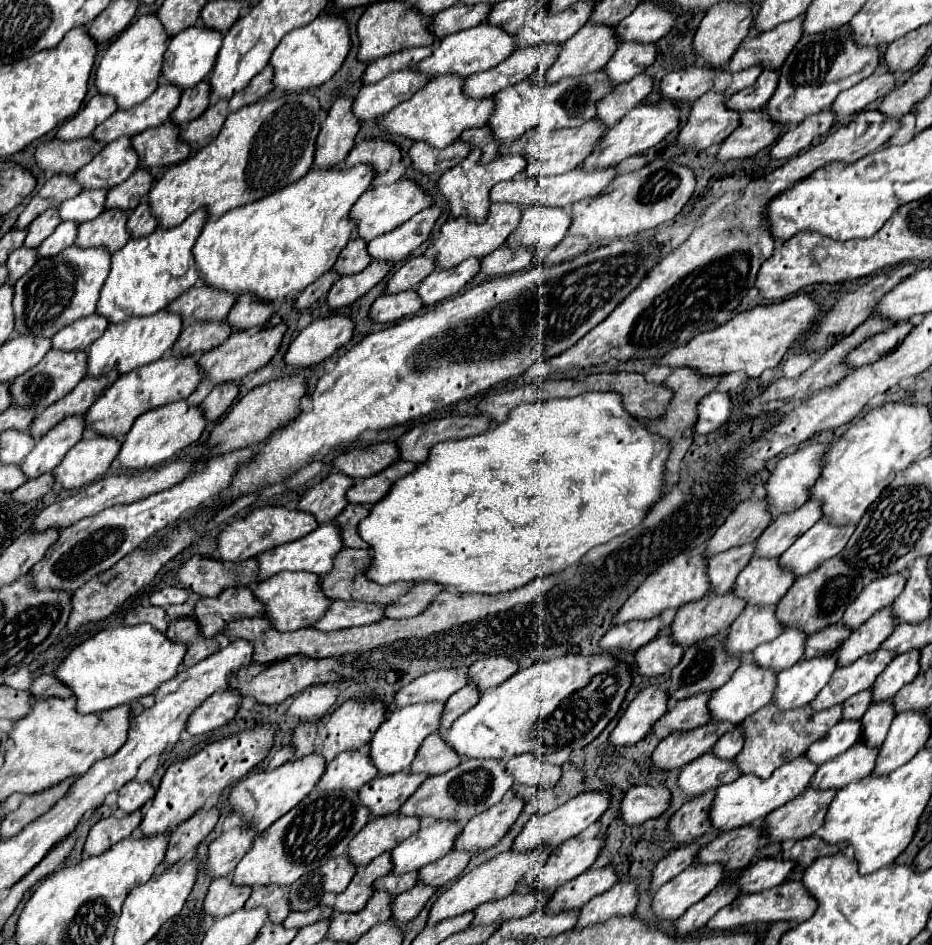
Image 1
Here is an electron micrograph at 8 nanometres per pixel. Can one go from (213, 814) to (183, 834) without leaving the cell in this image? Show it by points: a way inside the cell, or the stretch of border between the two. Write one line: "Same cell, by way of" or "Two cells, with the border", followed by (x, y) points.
Same cell, by way of (194, 822)

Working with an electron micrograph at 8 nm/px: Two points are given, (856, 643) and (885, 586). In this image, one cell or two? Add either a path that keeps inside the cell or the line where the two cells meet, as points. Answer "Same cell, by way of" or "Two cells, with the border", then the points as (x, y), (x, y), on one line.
Two cells, with the border (852, 630), (863, 625), (880, 609), (892, 605)

